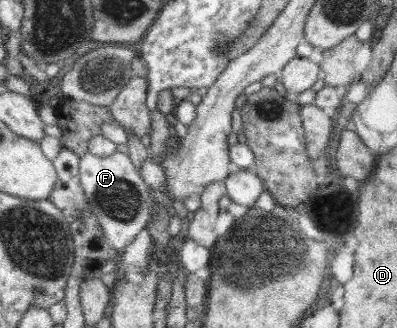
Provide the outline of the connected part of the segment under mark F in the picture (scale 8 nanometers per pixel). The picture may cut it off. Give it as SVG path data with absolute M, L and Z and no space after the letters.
M90 151L83 154L79 162L79 179L108 246L118 252L126 249L150 222L150 186L144 183L130 157L120 151L105 157Z

